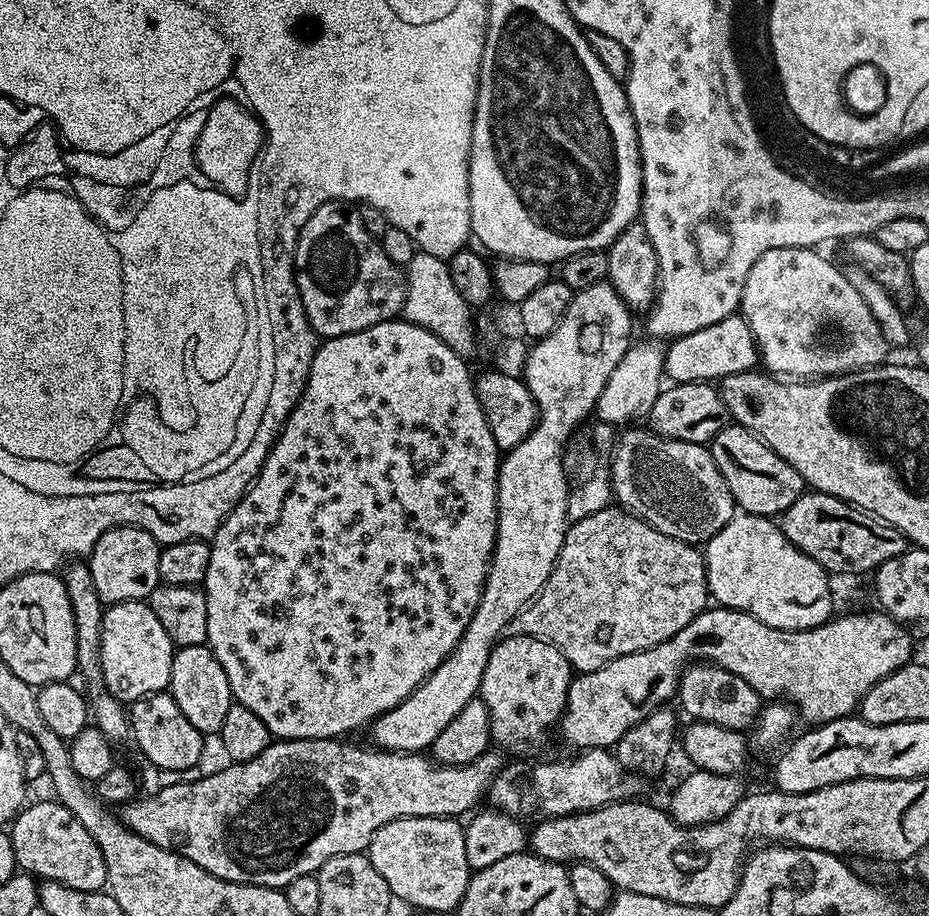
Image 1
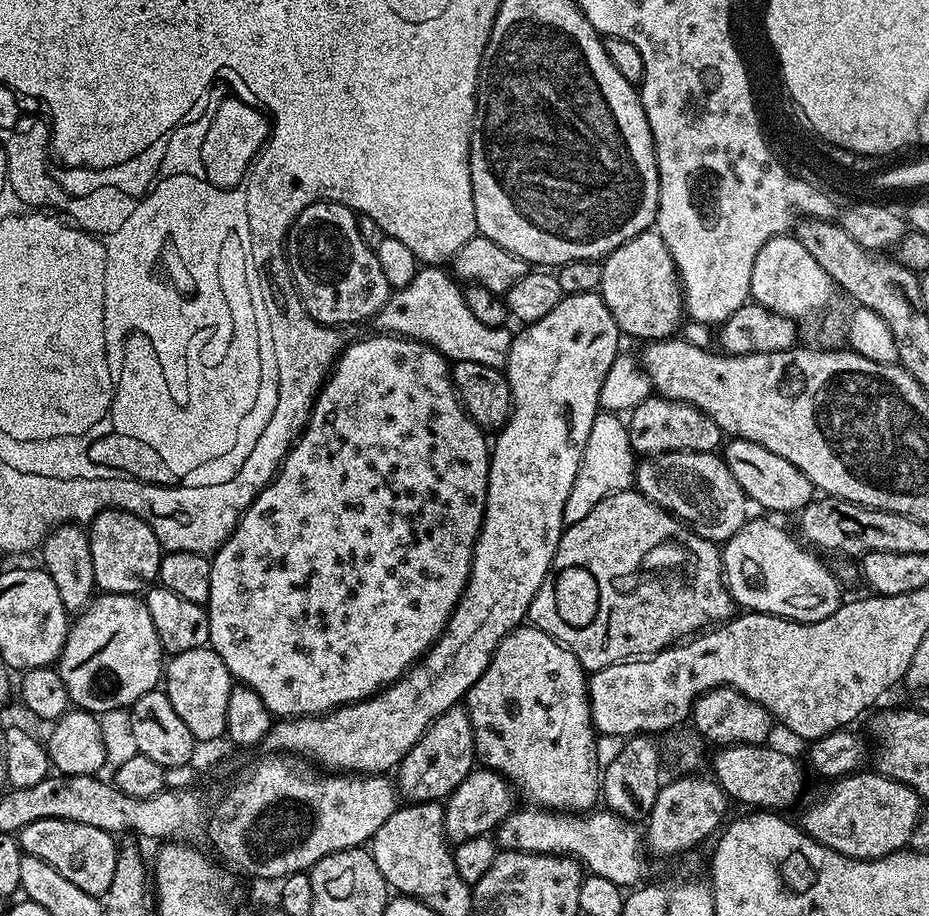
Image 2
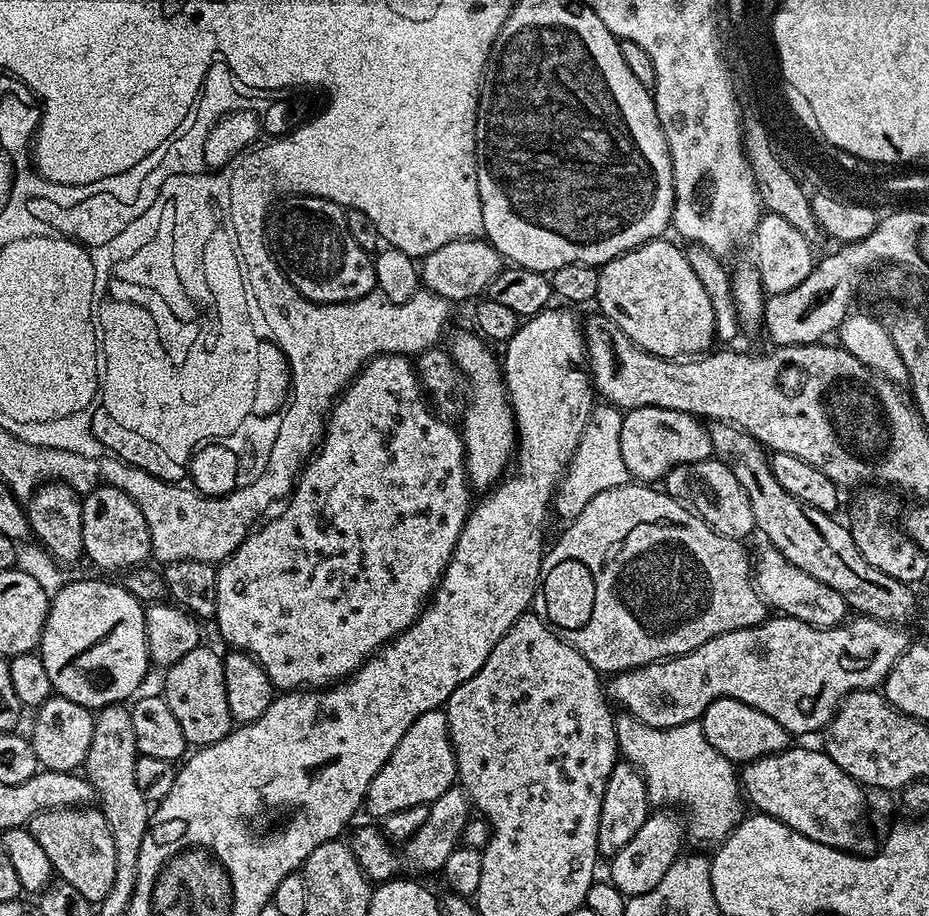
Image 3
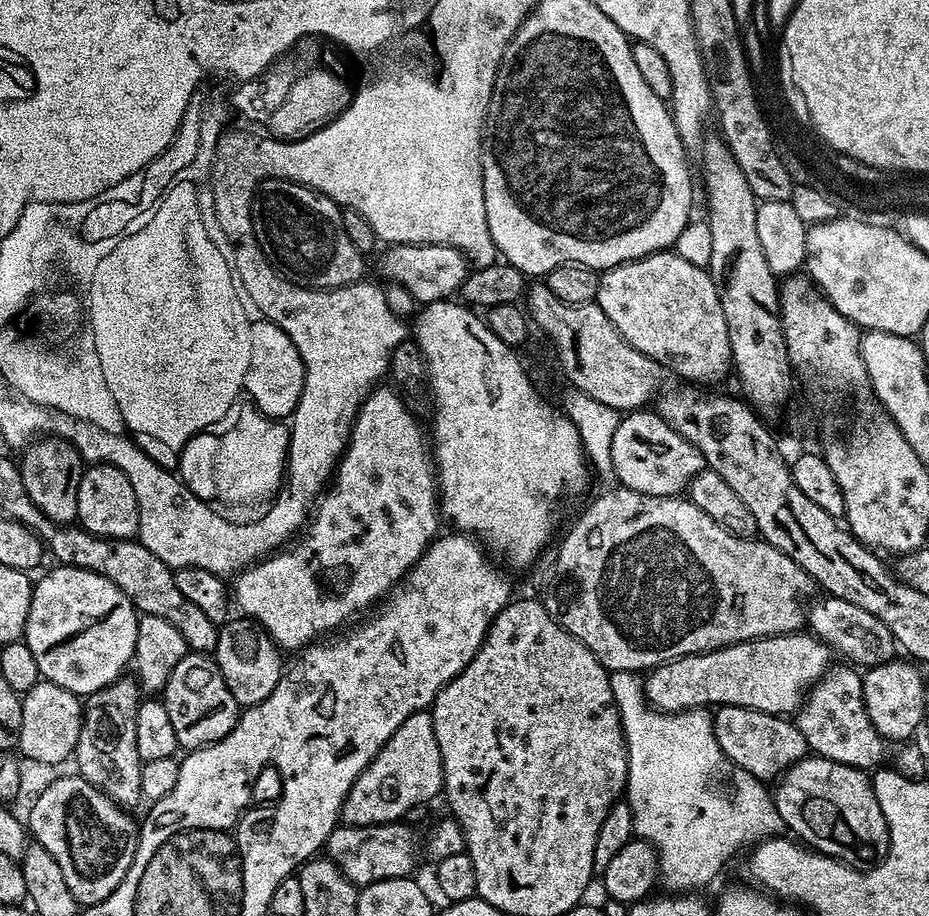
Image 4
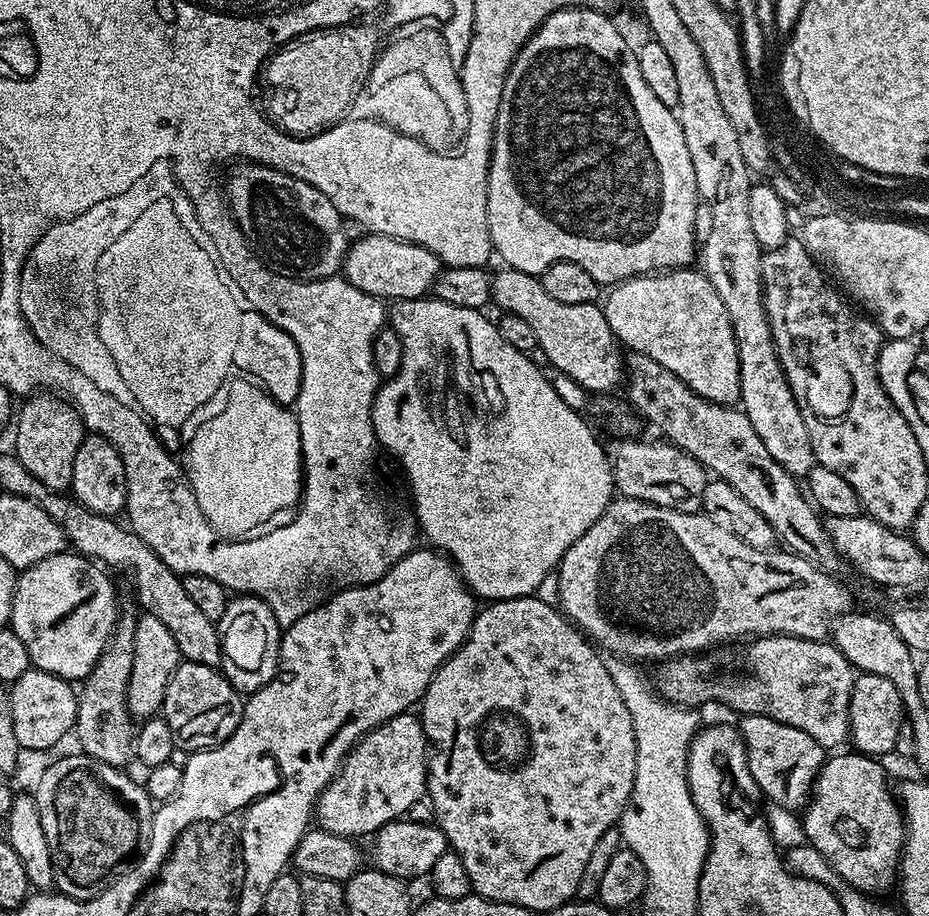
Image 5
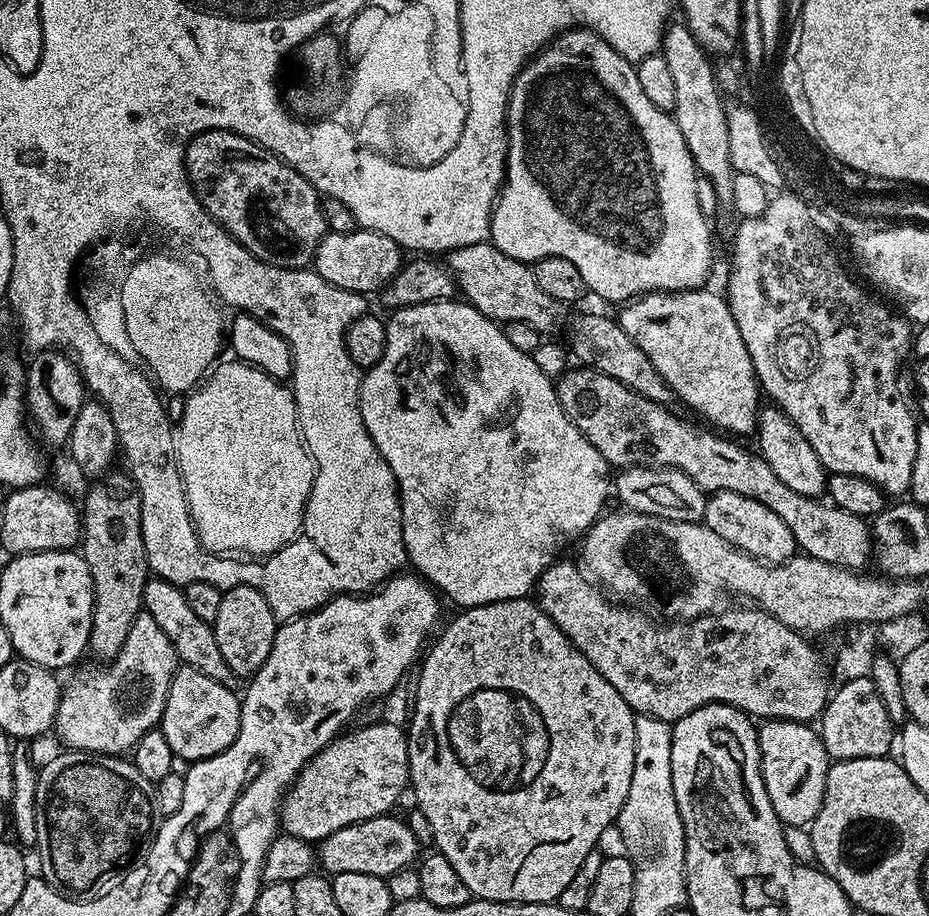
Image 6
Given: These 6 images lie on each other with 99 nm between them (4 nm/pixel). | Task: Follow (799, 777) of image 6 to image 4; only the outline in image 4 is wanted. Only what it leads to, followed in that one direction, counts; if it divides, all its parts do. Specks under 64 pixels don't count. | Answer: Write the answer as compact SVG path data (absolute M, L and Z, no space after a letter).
M725 704L715 709L712 725L718 746L729 762L765 782L783 776L786 769L803 760L810 752L806 738L802 738L795 723L782 716L771 716L758 710Z

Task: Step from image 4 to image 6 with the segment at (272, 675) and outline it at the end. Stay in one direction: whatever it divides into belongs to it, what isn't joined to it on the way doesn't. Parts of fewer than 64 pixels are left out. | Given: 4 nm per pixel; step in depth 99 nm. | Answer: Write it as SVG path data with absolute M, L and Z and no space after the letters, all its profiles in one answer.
M239 584L227 589L222 598L222 606L218 606L218 618L214 625L218 650L222 650L222 658L226 658L226 666L238 678L250 678L266 662L272 649L274 634L278 627L278 618L270 610L266 598L249 584Z

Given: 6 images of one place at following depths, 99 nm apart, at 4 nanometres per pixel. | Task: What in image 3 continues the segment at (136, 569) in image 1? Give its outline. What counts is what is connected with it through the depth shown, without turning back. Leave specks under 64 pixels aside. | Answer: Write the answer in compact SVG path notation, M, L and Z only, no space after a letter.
M103 482L89 487L83 493L82 506L82 542L86 560L101 568L101 573L117 572L123 574L133 568L139 568L144 559L152 556L150 530L146 526L146 518L142 518L142 510L138 510L136 502L122 490L112 484Z

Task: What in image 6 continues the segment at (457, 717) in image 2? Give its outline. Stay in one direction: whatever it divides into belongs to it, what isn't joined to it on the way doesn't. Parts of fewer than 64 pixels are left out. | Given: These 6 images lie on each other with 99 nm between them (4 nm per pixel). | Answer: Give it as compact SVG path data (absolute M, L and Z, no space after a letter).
M364 724L340 733L297 774L280 802L278 824L289 836L309 842L324 840L334 830L359 820L387 816L406 792L408 737L396 724Z

